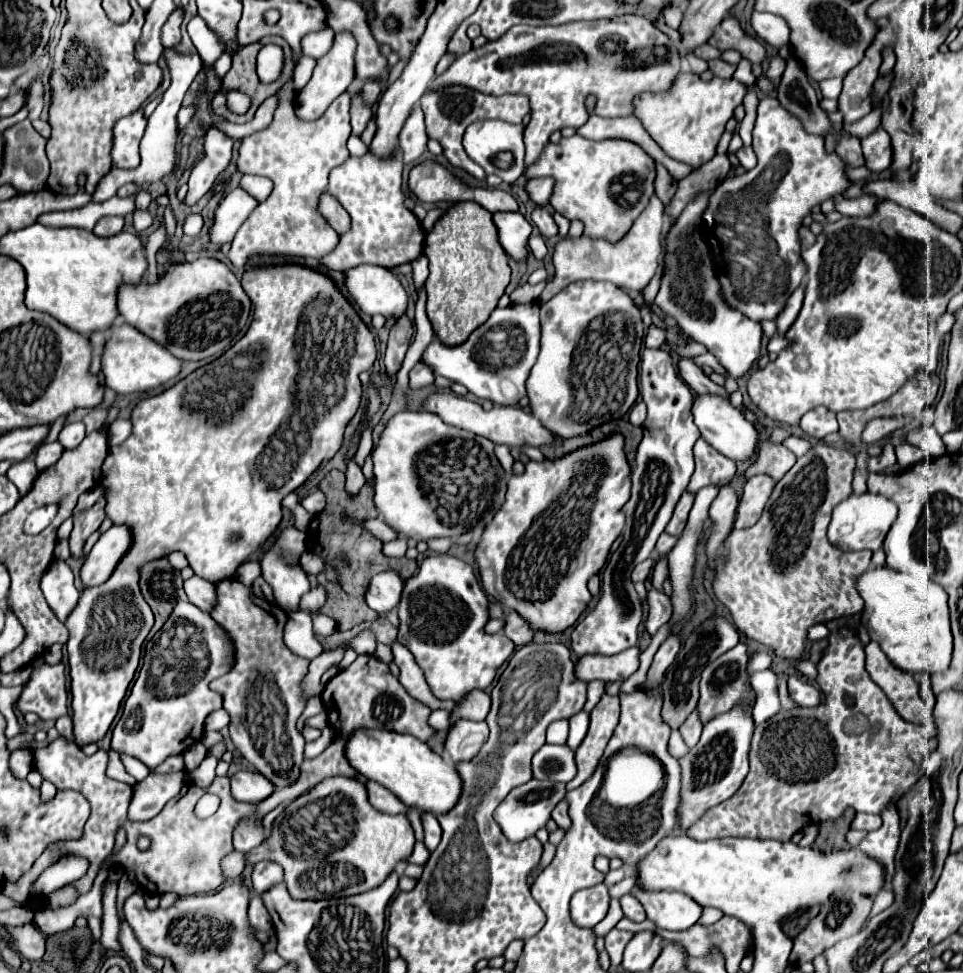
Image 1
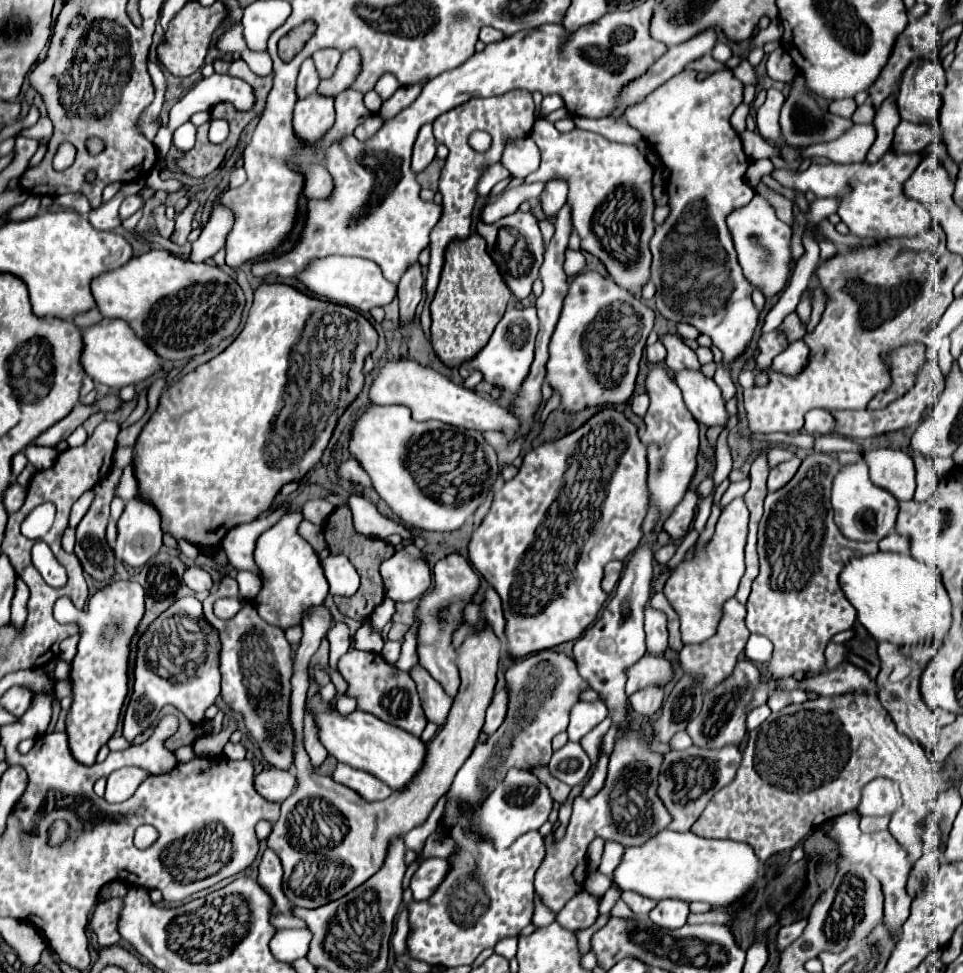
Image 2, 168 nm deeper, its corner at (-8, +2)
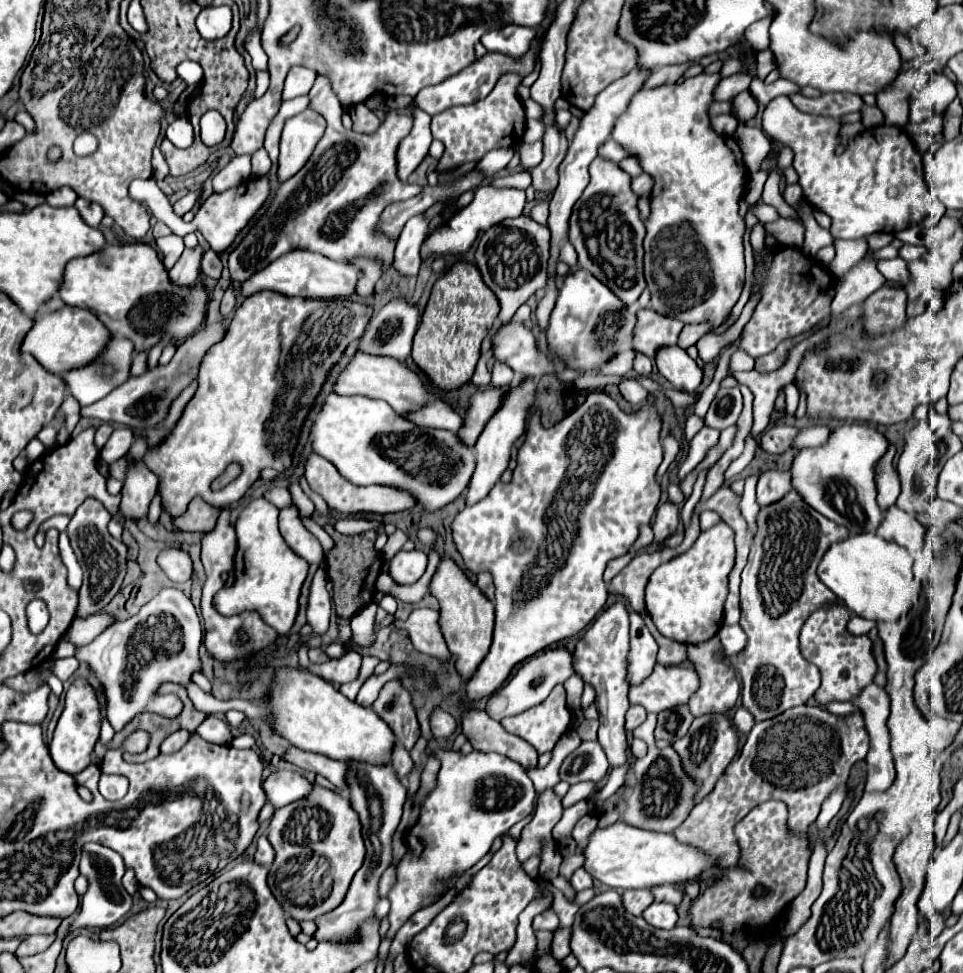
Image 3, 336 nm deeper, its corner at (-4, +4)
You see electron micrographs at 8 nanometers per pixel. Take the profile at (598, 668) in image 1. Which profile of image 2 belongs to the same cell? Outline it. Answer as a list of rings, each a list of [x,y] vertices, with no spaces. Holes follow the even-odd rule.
[[[645,655],[635,663],[635,667],[627,669],[627,695],[633,695],[651,683],[667,685],[671,677],[671,665],[663,655]]]

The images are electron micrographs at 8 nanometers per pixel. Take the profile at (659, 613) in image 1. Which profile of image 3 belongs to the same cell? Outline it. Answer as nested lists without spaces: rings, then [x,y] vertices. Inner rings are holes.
[[[639,613],[629,615],[629,655],[627,655],[627,683],[639,685],[655,667],[657,643],[649,629],[645,627]]]

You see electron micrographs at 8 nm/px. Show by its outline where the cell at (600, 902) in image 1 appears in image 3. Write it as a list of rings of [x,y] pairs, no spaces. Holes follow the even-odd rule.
[[[547,909],[533,919],[533,931],[555,931],[555,929],[557,929],[557,915],[553,913],[553,909]]]

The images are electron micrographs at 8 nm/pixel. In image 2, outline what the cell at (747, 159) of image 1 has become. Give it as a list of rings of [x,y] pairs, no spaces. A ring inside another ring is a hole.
[[[887,151],[881,161],[867,165],[867,163],[827,163],[827,165],[813,165],[804,171],[773,169],[771,176],[784,187],[797,191],[813,191],[817,197],[843,197],[839,205],[839,217],[849,227],[851,233],[857,237],[871,237],[871,239],[887,239],[887,237],[913,237],[923,233],[931,219],[929,211],[905,197],[903,183],[919,165],[919,153],[913,155],[897,155]]]

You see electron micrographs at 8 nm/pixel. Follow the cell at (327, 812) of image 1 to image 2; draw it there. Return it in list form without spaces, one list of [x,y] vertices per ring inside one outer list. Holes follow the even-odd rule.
[[[313,605],[303,615],[303,641],[295,653],[295,673],[293,673],[293,693],[291,693],[291,723],[297,737],[295,747],[295,767],[299,787],[281,805],[281,817],[273,825],[273,833],[267,839],[269,849],[273,849],[283,861],[283,891],[293,905],[315,909],[327,901],[335,901],[373,877],[387,855],[391,841],[405,837],[411,829],[423,825],[437,805],[437,801],[449,789],[455,773],[471,755],[479,731],[483,727],[485,709],[491,703],[493,689],[497,683],[497,663],[501,657],[501,641],[495,637],[487,625],[477,635],[469,637],[459,647],[459,673],[461,687],[449,711],[445,725],[439,729],[435,739],[427,747],[427,759],[419,775],[411,781],[411,787],[395,791],[387,801],[365,801],[353,789],[337,783],[333,777],[323,777],[313,773],[313,765],[301,743],[303,729],[303,707],[309,687],[307,665],[317,651],[321,639],[327,635],[333,623],[331,609],[323,605]]]

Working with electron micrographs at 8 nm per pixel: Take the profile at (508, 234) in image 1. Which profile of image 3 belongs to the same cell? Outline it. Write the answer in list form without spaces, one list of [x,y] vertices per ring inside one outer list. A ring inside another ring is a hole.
[[[515,217],[507,219],[501,225],[485,231],[477,243],[475,249],[475,267],[479,269],[485,285],[497,295],[501,303],[501,313],[497,317],[497,323],[482,342],[481,353],[491,349],[491,338],[498,327],[503,323],[511,323],[515,311],[527,303],[531,295],[535,295],[539,289],[547,283],[547,263],[549,263],[549,243],[551,233],[547,225],[535,223],[531,217]]]

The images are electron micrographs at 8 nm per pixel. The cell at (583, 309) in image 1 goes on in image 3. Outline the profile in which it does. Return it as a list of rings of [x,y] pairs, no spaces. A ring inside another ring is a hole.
[[[571,269],[559,289],[559,299],[549,319],[547,345],[553,355],[573,367],[593,373],[615,355],[617,341],[631,341],[635,327],[635,311],[629,309],[587,269]]]

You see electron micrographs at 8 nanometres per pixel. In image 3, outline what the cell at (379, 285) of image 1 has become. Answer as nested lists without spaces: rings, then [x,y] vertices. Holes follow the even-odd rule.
[[[289,251],[287,255],[281,255],[275,259],[275,263],[269,263],[263,267],[263,271],[257,271],[251,275],[251,279],[245,279],[237,285],[239,293],[243,297],[249,297],[259,291],[275,291],[285,297],[305,297],[305,299],[333,299],[333,297],[349,297],[355,293],[357,283],[357,269],[347,263],[331,261],[319,253],[313,251]]]

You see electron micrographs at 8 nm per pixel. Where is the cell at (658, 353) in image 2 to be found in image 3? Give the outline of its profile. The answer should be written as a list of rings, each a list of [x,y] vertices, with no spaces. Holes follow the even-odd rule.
[[[637,353],[637,355],[635,355],[635,361],[633,361],[633,371],[635,371],[635,375],[639,375],[639,377],[649,377],[651,369],[653,369],[653,361],[651,361],[649,357]]]

